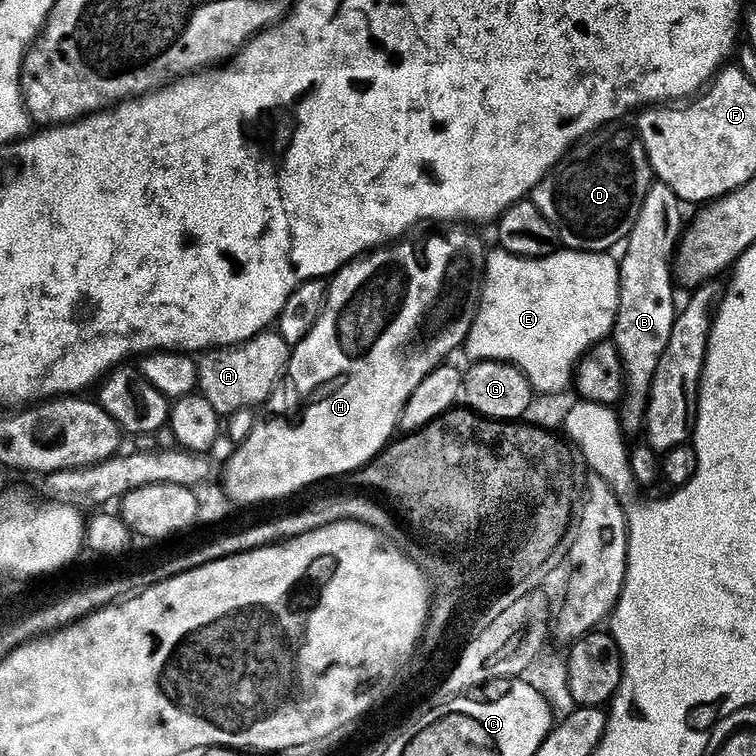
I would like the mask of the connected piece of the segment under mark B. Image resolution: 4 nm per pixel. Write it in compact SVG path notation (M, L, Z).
M653 183L644 197L644 205L636 216L636 225L628 235L620 260L620 309L616 315L614 343L623 364L628 412L632 416L645 415L654 374L676 321L678 303L672 293L672 270L668 263L676 252L676 242L682 238L680 226L684 216L680 208L682 201L670 186Z

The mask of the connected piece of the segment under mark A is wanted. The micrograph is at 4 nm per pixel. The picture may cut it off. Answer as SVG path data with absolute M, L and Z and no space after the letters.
M276 330L257 332L244 344L209 350L199 357L199 395L204 396L222 418L228 418L243 408L252 408L255 404L267 405L272 393L277 391L288 367L290 344L272 331Z

